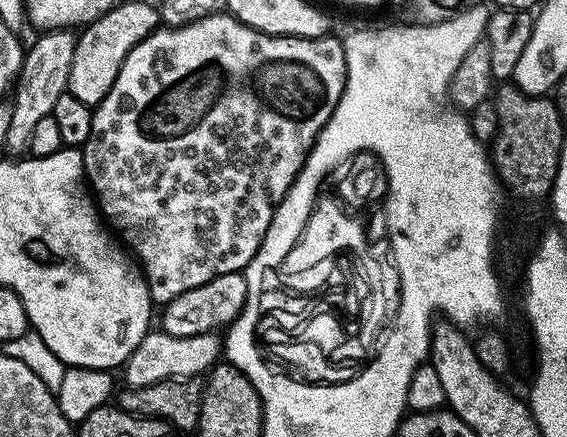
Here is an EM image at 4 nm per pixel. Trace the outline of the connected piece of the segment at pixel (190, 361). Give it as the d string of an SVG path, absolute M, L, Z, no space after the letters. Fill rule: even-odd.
M151 331L131 355L125 365L127 385L132 388L145 388L149 385L180 379L197 379L208 374L216 366L223 355L223 341L218 334L211 332L195 338L177 338L164 331ZM200 375L200 376L199 376Z

